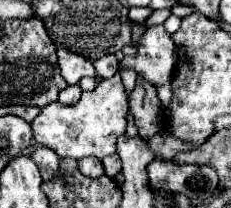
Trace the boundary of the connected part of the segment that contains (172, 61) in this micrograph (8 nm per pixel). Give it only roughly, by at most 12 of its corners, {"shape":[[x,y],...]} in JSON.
{"shape":[[164,25],[146,27],[136,57],[136,69],[156,85],[164,111],[172,101],[176,43]]}

